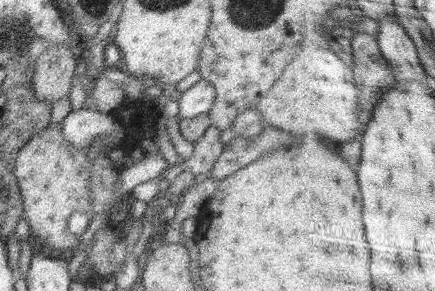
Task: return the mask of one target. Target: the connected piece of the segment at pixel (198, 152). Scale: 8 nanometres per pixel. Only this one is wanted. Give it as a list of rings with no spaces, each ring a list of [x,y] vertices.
[[[209,123],[201,138],[194,143],[193,154],[182,164],[184,170],[193,173],[195,181],[203,178],[214,167],[213,163],[223,152],[224,144],[220,140],[220,132],[214,124]]]

